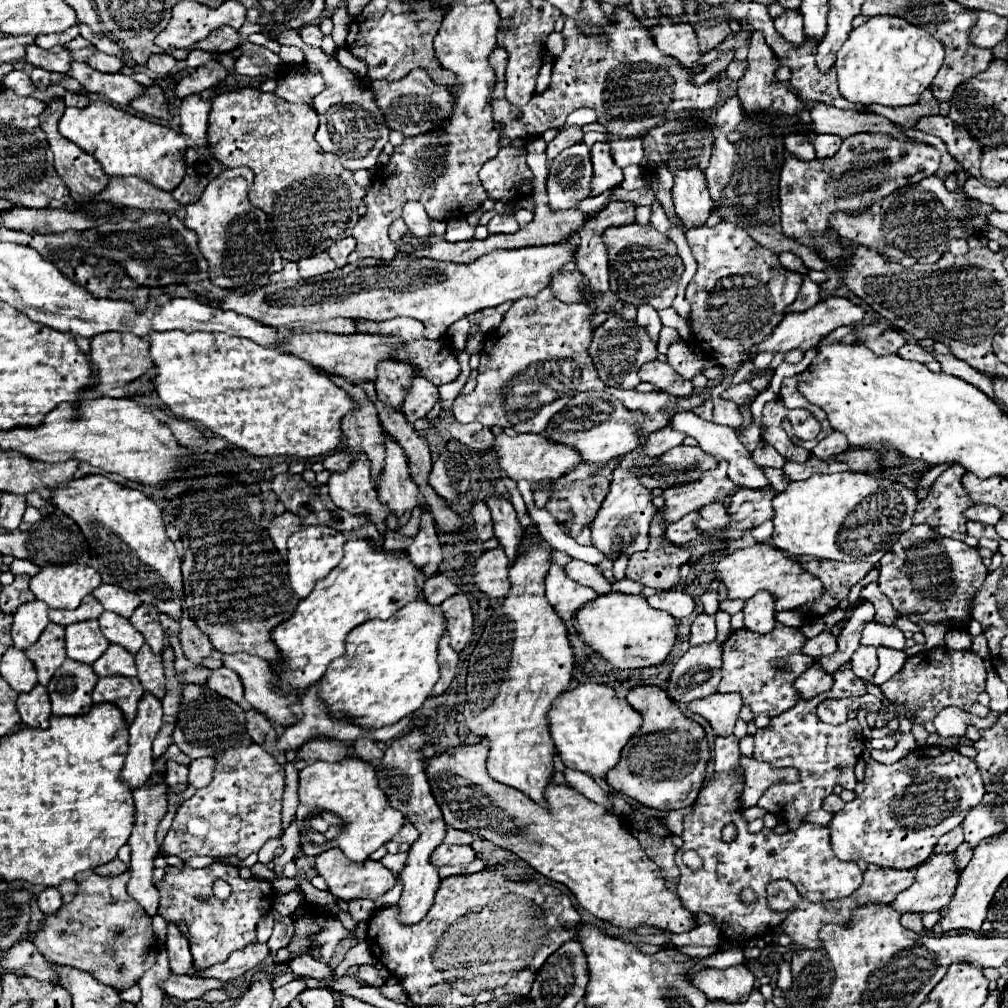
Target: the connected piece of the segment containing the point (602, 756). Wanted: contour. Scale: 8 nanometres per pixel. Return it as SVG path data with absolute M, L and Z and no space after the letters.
M596 682L580 684L578 688L558 696L548 712L548 720L556 752L564 766L594 778L604 776L618 764L622 748L642 726L642 716L630 708L626 700L618 698L610 686Z

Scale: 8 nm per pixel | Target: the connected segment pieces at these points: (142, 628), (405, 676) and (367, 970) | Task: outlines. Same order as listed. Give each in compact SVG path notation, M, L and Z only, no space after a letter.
M140 604L134 610L134 614L130 616L130 622L138 632L142 632L142 636L146 638L146 644L152 648L152 652L160 654L166 644L166 636L160 626L158 610L152 604Z
M418 598L400 608L388 620L368 620L354 628L346 636L346 654L332 660L320 684L320 698L326 702L328 712L334 718L346 718L358 726L382 728L396 720L416 712L424 700L432 694L434 684L440 678L438 668L438 642L446 634L446 614L442 606L434 606L424 598Z
M360 966L358 972L356 972L356 978L368 986L382 986L386 978L380 976L378 968L376 966Z

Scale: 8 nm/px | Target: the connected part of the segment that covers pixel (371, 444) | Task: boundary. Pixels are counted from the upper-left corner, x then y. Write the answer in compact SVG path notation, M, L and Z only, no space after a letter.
M330 376L330 380L344 388L352 400L358 400L358 408L344 416L342 432L354 456L360 452L368 454L368 460L372 462L372 476L376 480L376 474L384 468L384 438L376 408L358 384L352 384L342 376Z

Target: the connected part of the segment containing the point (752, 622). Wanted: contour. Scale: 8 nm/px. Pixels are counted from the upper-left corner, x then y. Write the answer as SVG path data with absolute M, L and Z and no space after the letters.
M758 592L744 604L744 622L748 630L766 634L774 630L776 624L776 608L774 608L774 596L768 592Z

